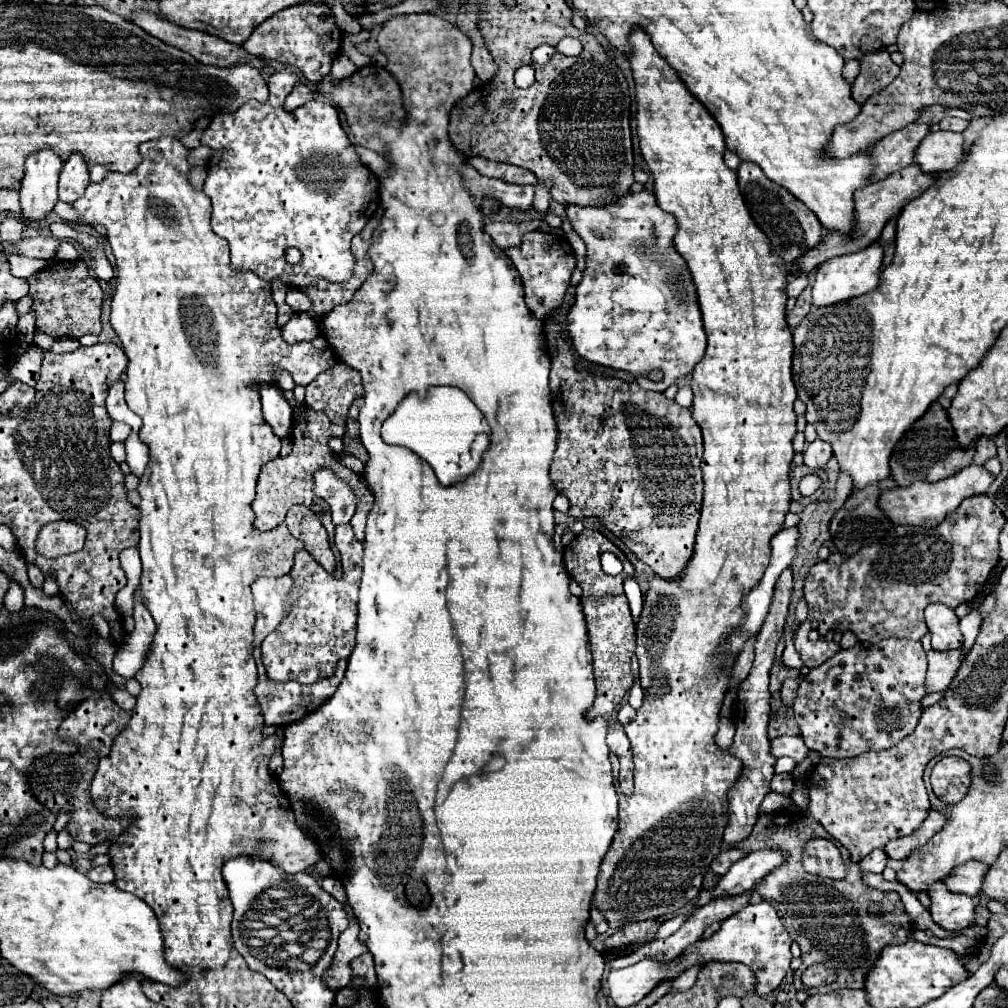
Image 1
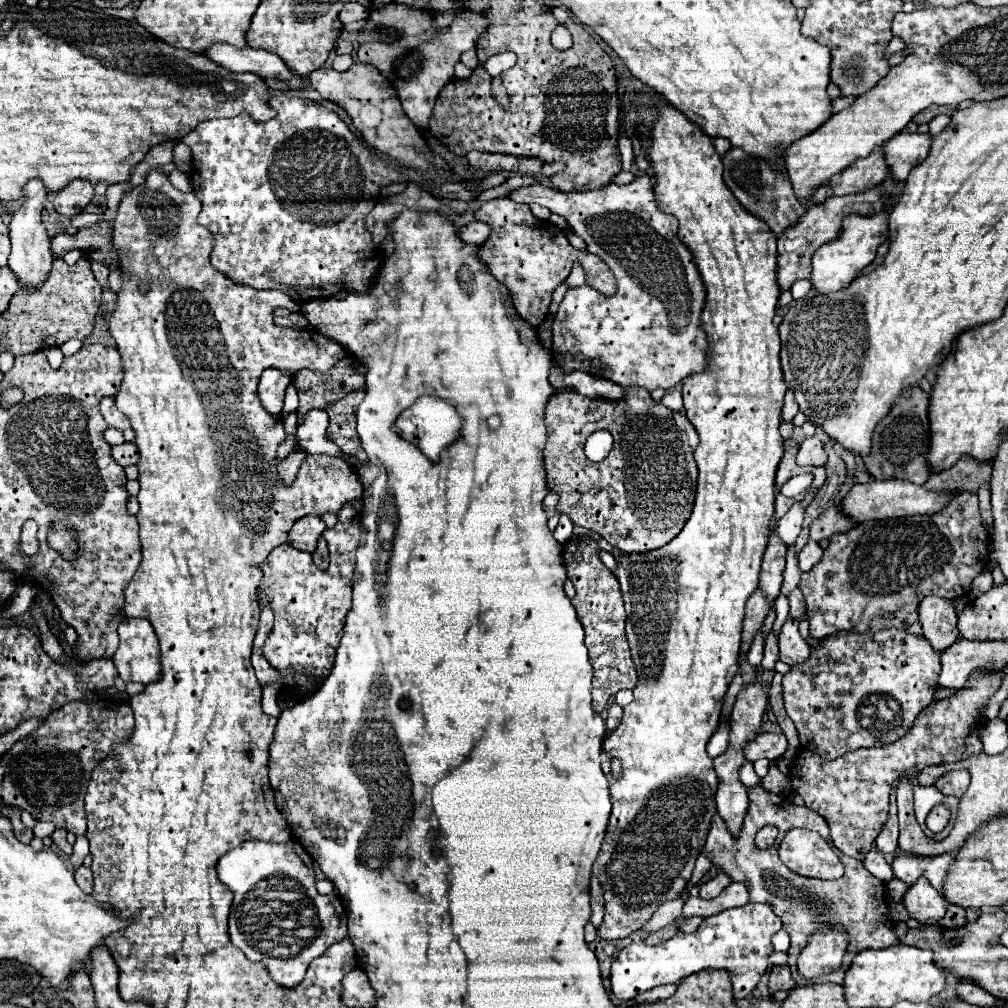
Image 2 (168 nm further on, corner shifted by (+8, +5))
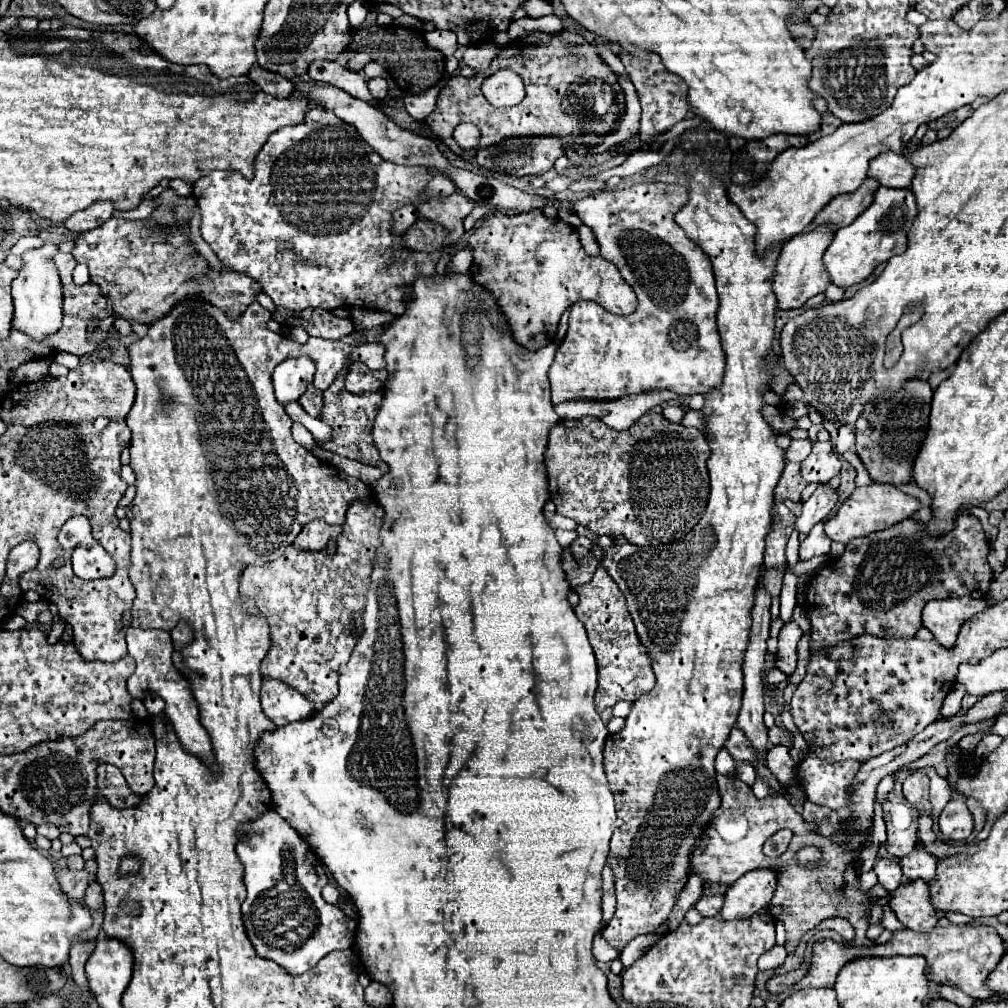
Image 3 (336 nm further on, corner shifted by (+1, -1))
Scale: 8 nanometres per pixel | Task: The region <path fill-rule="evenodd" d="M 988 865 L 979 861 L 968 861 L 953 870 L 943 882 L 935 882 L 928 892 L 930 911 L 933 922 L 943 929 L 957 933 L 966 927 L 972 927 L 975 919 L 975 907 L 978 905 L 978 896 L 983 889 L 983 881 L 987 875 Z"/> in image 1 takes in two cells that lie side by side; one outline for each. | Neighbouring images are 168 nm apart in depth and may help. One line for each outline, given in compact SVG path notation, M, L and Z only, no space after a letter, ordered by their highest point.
M968 861L953 870L943 883L954 893L964 893L971 897L980 896L988 865L979 861Z
M935 882L928 892L933 922L943 929L957 933L972 927L978 898L964 893L954 893L943 882Z

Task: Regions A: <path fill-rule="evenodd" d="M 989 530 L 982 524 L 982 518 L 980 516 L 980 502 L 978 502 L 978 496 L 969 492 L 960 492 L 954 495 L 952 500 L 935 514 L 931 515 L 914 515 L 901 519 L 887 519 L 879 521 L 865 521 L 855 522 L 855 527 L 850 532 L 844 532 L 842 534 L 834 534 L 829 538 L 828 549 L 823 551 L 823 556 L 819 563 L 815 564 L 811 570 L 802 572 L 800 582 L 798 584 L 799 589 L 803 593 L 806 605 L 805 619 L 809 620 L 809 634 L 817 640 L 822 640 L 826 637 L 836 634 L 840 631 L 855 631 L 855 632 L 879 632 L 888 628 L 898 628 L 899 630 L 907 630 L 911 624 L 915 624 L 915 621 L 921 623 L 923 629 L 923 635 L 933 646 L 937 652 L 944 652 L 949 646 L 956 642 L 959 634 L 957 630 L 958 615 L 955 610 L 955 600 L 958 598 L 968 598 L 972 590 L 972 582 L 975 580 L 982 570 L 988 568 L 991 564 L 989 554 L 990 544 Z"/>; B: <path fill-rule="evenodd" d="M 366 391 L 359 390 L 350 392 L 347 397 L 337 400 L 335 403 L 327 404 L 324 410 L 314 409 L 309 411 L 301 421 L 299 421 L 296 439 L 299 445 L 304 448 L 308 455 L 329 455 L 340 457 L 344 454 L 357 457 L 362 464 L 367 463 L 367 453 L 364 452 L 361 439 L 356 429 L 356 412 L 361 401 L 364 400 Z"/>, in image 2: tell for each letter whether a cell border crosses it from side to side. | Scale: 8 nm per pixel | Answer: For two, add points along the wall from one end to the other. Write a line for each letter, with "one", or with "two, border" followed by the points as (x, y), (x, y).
A: two, border (954, 600), (933, 594), (927, 595), (917, 606), (917, 619)
B: two, border (324, 408), (328, 418), (326, 435), (344, 453)

